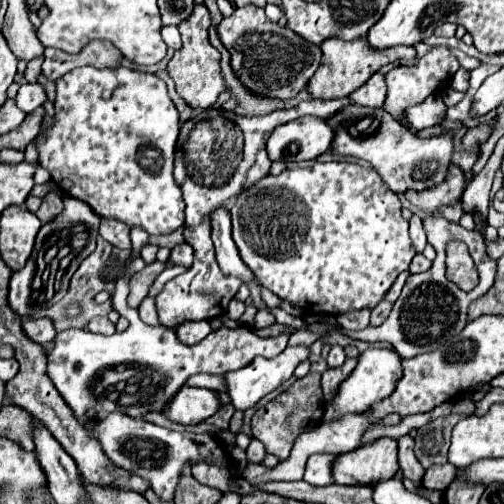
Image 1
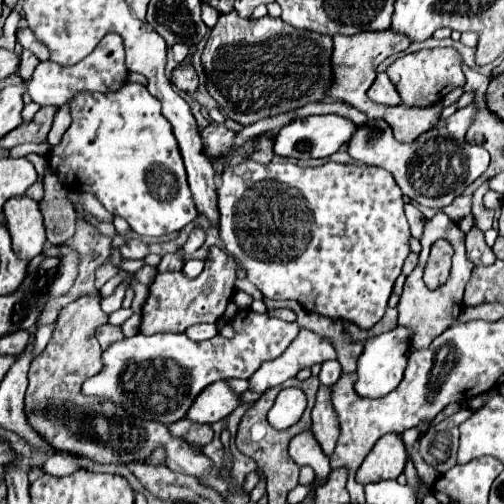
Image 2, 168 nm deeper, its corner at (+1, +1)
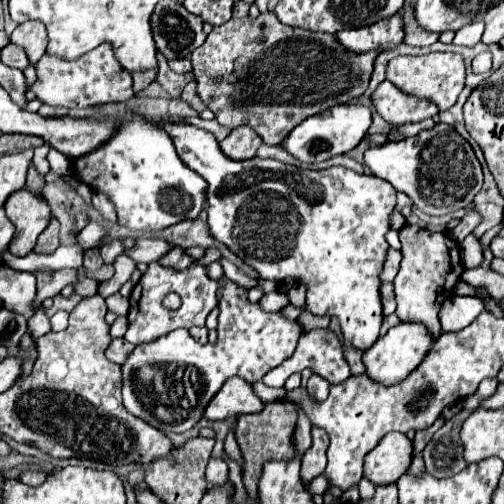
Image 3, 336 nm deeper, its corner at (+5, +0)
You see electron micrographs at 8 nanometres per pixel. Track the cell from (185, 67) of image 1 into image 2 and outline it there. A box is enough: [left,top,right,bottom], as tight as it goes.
[172,65,198,93]

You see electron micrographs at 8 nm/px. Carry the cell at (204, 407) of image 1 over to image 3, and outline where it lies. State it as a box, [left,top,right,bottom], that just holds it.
[204,376,264,420]

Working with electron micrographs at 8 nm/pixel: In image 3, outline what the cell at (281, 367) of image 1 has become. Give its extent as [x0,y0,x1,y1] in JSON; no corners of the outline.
[262,330,350,388]

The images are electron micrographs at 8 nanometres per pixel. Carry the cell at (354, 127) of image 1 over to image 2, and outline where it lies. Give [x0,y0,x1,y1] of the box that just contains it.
[348,105,490,207]

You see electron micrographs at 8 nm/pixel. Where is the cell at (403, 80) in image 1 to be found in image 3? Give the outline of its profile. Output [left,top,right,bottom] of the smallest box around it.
[386,52,464,110]

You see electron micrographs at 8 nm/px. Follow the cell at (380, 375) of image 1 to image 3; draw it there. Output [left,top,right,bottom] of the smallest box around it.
[362,322,432,386]

